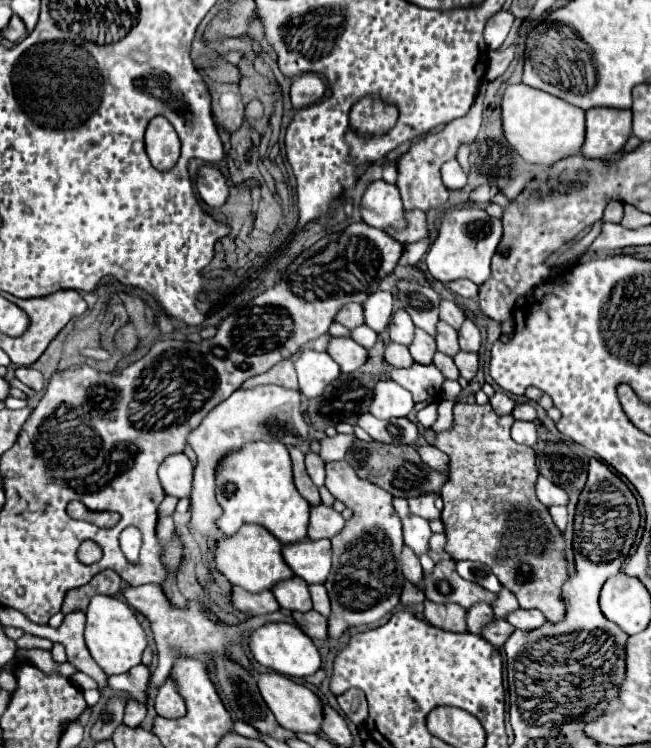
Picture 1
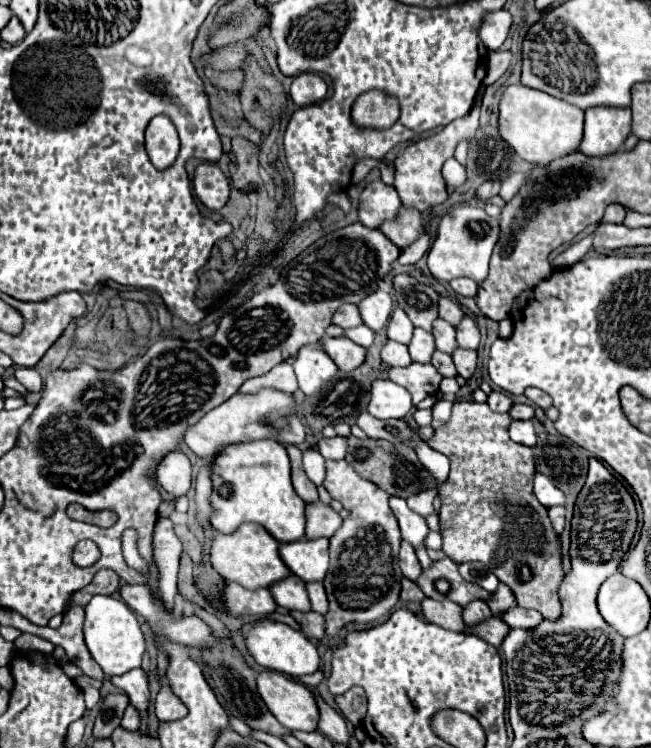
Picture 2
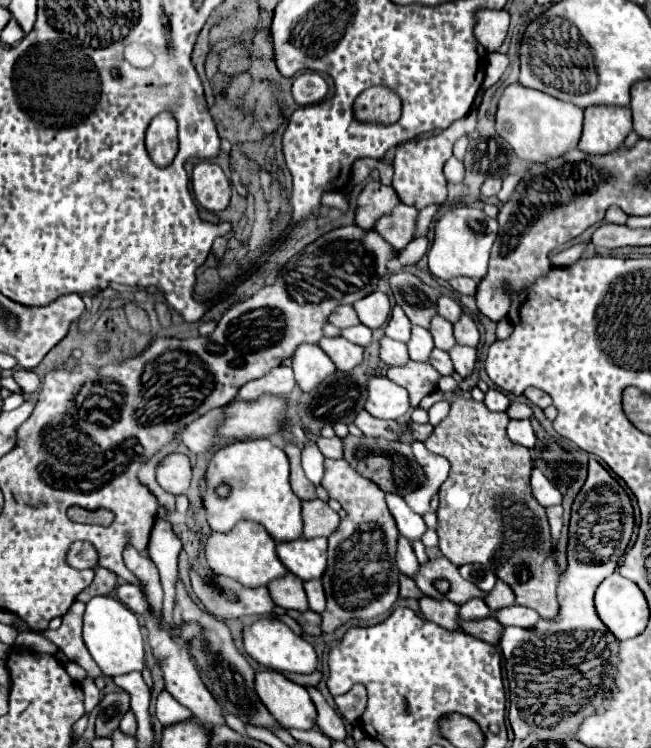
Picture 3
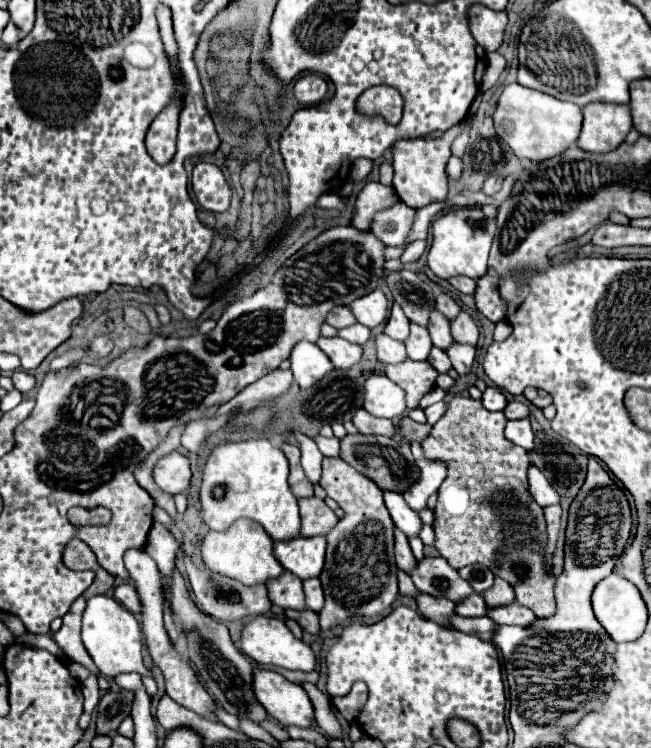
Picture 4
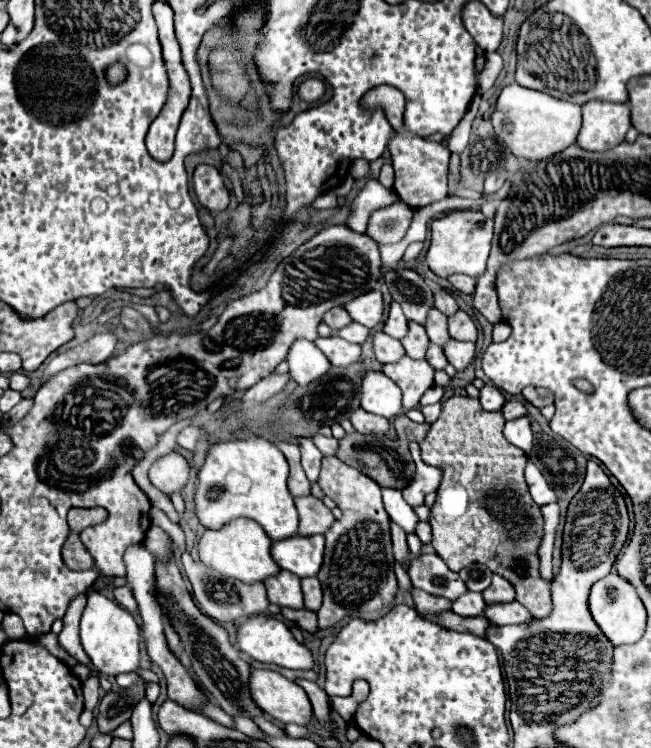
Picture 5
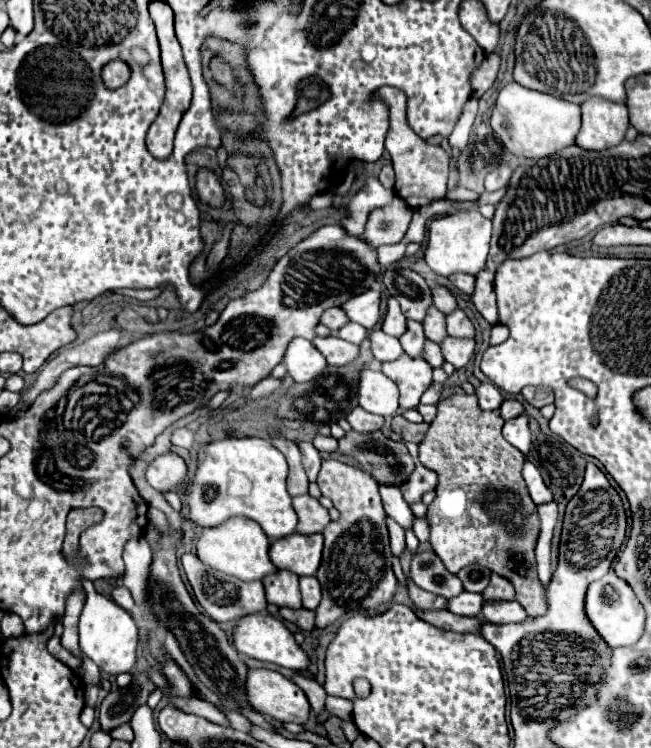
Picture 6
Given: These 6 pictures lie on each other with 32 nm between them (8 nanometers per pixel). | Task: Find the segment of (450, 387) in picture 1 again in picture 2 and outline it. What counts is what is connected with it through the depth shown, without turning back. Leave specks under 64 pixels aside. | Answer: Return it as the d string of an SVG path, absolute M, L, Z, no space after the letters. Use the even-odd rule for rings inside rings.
M444 378L444 380L440 382L440 392L442 392L446 398L450 398L450 400L458 394L458 390L460 390L460 386L458 386L458 382L456 382L454 378Z

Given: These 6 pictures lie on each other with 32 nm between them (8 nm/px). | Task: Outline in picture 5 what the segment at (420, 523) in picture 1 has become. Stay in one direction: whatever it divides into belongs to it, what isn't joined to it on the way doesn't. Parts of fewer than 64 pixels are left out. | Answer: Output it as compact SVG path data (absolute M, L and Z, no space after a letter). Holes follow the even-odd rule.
M382 488L382 500L384 500L384 508L386 508L390 520L394 520L398 526L412 532L418 518L414 514L412 506L408 506L406 500L402 498L402 492L396 488Z

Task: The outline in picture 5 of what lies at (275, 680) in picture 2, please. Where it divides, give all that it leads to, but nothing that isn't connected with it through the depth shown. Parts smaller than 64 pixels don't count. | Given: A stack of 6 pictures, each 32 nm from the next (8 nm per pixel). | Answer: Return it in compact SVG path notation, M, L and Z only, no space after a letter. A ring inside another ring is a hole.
M252 670L250 672L250 694L254 704L268 716L272 716L274 720L278 720L280 724L300 724L306 726L312 718L312 706L310 700L306 696L306 692L292 680L284 678L280 672L274 670Z

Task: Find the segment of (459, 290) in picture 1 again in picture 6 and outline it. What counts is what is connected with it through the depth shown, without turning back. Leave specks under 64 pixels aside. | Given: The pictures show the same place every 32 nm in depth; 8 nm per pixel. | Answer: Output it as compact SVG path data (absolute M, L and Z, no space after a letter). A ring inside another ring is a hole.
M452 274L452 276L448 276L448 280L464 294L474 292L474 276L470 276L470 274Z

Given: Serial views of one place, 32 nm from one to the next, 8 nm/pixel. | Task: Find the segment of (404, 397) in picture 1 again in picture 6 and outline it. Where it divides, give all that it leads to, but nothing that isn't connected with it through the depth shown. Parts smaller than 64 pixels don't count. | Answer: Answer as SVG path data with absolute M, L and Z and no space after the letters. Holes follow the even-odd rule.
M364 368L360 372L358 404L370 414L392 418L394 414L400 412L398 396L400 394L396 384L388 376L384 376L380 370Z

